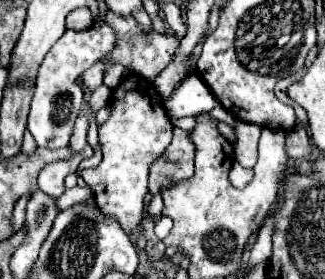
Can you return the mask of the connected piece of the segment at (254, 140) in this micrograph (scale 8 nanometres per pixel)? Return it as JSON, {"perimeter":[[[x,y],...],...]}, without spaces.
{"perimeter":[[[239,123],[235,133],[237,133],[235,159],[243,167],[253,167],[257,163],[257,143],[259,143],[259,135],[261,135],[261,127],[249,125],[249,123]]]}

